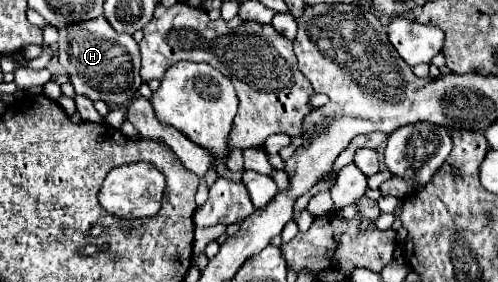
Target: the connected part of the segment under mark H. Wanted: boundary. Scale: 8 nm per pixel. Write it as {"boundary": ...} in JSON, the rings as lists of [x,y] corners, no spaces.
{"boundary":[[[103,16],[93,18],[89,22],[77,22],[73,26],[67,26],[65,30],[57,30],[57,32],[59,32],[59,42],[57,42],[59,64],[69,74],[69,80],[77,94],[83,94],[91,100],[103,100],[111,106],[127,106],[137,96],[137,90],[143,84],[143,78],[139,74],[139,70],[141,70],[139,44],[133,40],[131,34],[117,34],[117,30],[113,30],[113,26],[109,26],[109,22],[105,22]]]}

